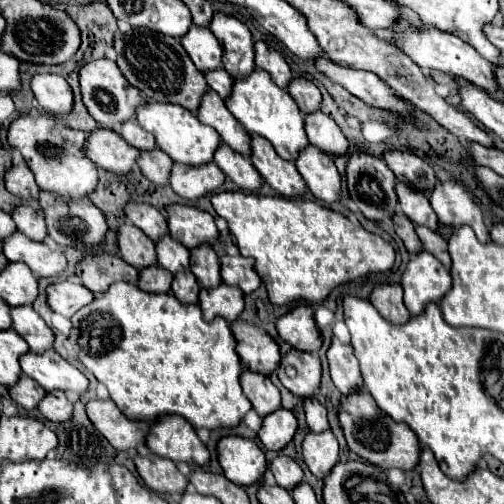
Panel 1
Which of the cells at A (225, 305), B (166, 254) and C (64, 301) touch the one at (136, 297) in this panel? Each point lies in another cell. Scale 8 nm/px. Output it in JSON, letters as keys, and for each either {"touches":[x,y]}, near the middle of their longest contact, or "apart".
{"A":{"touches":[214,318]},"B":"apart","C":{"touches":[83,306]}}

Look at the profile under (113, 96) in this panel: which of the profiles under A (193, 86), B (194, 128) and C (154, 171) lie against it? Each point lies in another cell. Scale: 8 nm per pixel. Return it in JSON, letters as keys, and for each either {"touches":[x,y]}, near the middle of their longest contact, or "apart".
{"A":{"touches":[130,82]},"B":{"touches":[136,108]},"C":"apart"}

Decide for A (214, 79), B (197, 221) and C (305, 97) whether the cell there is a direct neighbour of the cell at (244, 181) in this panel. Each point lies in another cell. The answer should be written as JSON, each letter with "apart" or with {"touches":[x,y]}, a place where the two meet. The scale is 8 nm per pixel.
{"A":"apart","B":"apart","C":"apart"}

